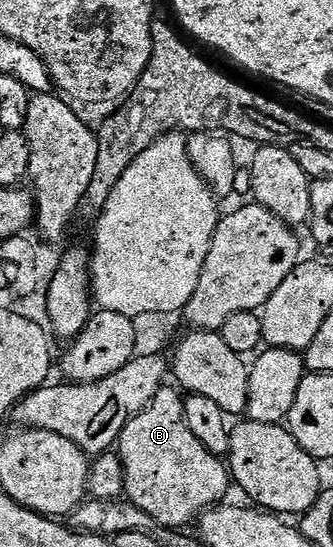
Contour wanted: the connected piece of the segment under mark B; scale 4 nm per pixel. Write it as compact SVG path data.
M170 386L160 387L153 401L149 401L149 405L141 413L127 422L125 429L119 434L117 454L125 465L126 498L149 513L149 517L153 517L153 521L157 521L162 527L183 529L190 519L198 520L204 511L216 506L222 500L219 498L226 493L227 486L232 486L233 480L228 464L220 456L209 453L209 449L205 449L205 445L201 445L201 441L193 437L193 429L189 429L185 421L184 396L174 386Z

